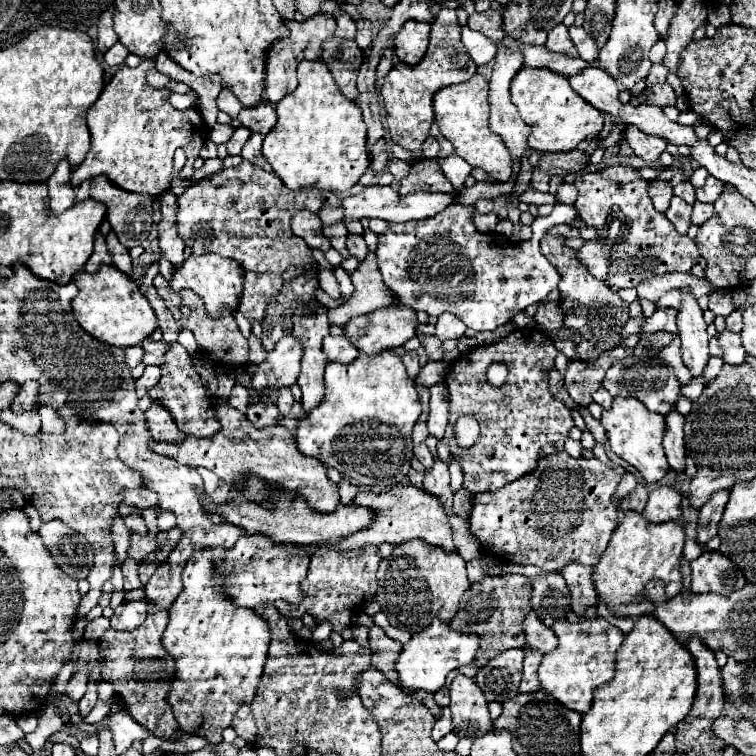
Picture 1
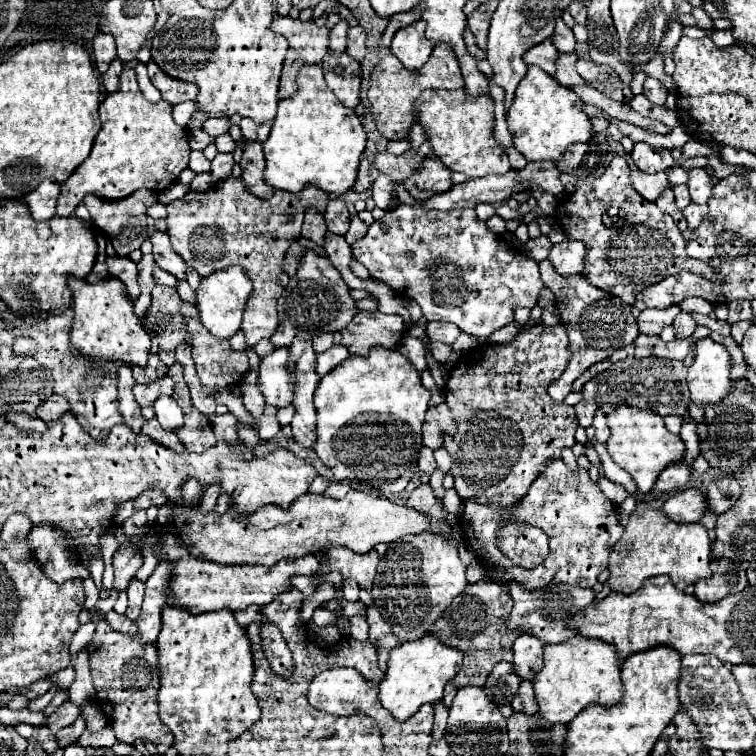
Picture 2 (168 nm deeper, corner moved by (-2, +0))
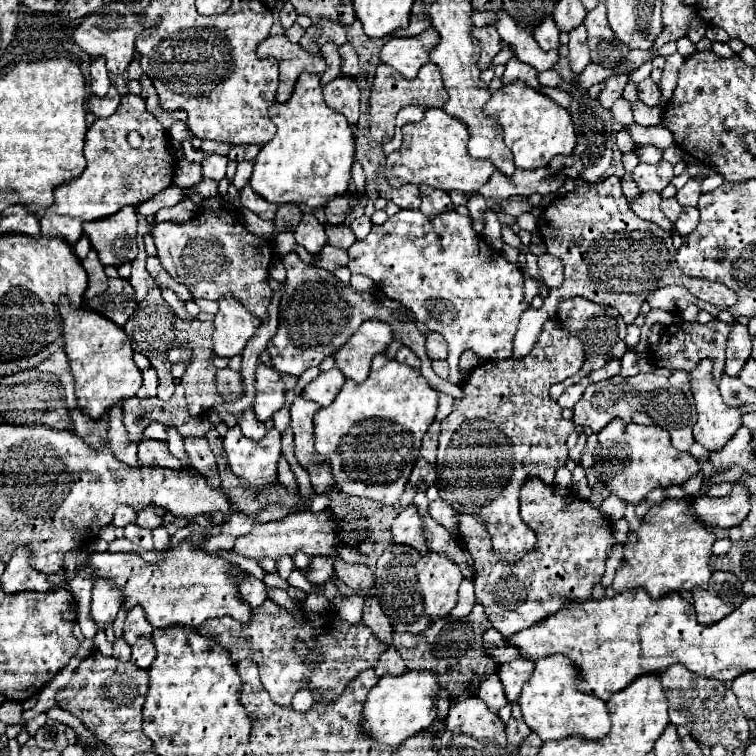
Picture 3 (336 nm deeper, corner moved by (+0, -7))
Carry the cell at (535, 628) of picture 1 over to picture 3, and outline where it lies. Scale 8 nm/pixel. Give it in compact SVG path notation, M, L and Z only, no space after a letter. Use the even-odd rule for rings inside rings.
M517 657L515 661L511 661L507 665L501 665L497 675L501 679L501 685L503 685L503 691L505 691L505 697L507 697L509 703L519 699L521 687L531 677L533 667L535 667L535 663L533 661L523 661L523 657Z

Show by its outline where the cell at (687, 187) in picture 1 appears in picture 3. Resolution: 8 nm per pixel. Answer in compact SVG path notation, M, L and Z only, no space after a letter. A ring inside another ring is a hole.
M663 199L661 201L661 211L665 213L665 217L669 219L669 221L677 221L677 217L679 217L679 213L681 213L681 205L675 201L675 199Z

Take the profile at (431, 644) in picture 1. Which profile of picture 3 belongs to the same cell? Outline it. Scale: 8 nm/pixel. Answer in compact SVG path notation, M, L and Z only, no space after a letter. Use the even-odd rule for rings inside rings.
M407 671L399 677L381 677L365 699L361 731L377 743L399 747L405 739L417 735L435 721L437 693L439 693L439 683L435 673Z

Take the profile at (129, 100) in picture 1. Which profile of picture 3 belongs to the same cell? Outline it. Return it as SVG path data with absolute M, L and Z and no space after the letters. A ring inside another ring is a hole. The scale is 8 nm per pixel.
M139 95L121 97L121 103L111 119L93 121L85 135L85 161L87 167L77 181L61 185L53 191L53 205L39 219L41 237L61 237L69 245L75 245L83 235L79 231L85 221L109 217L125 205L137 207L173 183L175 159L169 153L167 133L163 133L163 125L147 113L143 97ZM129 131L139 131L143 135L143 145L139 149L129 147Z

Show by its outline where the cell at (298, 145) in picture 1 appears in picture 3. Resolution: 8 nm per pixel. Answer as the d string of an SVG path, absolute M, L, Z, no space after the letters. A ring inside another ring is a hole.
M301 73L287 103L273 103L271 119L277 125L275 137L261 147L253 161L251 189L269 203L323 207L347 191L355 157L355 137L347 119L329 109L323 101L319 75Z

